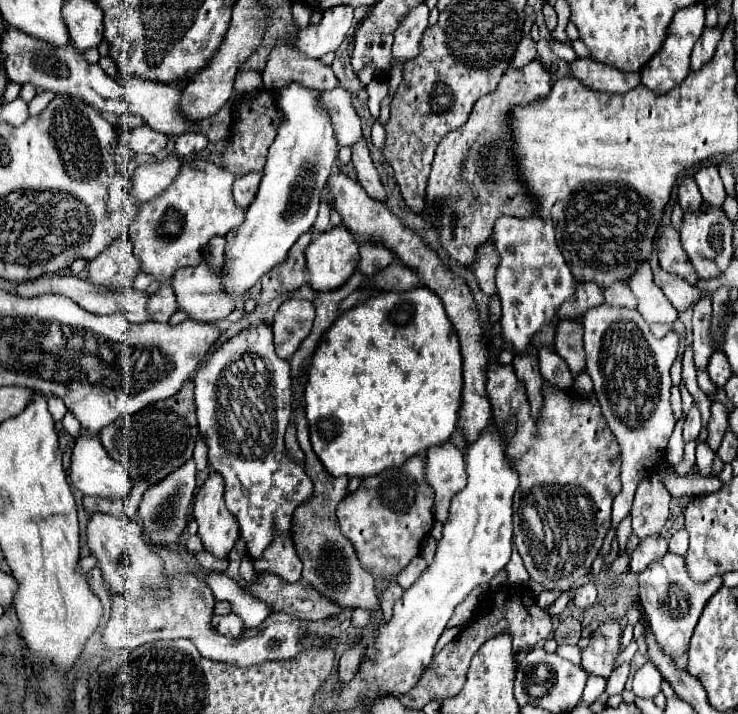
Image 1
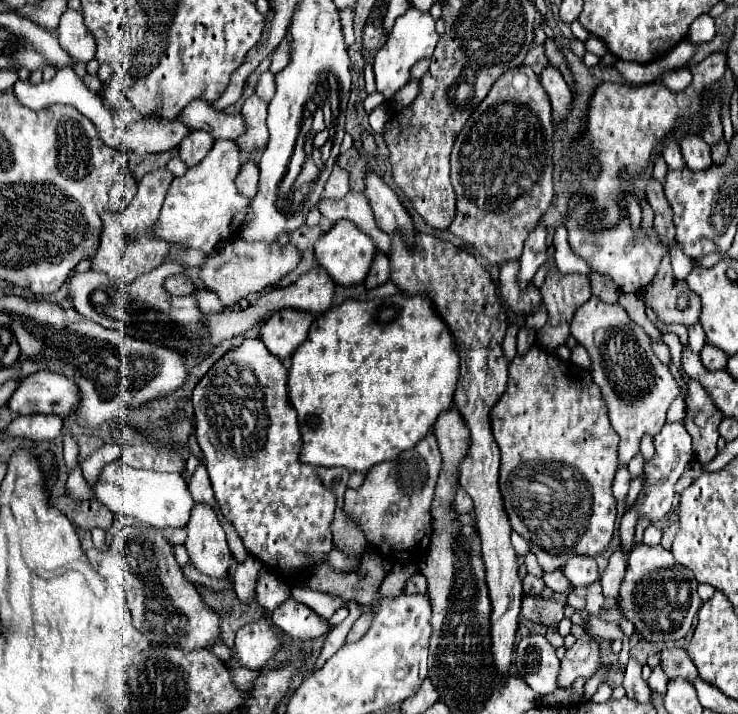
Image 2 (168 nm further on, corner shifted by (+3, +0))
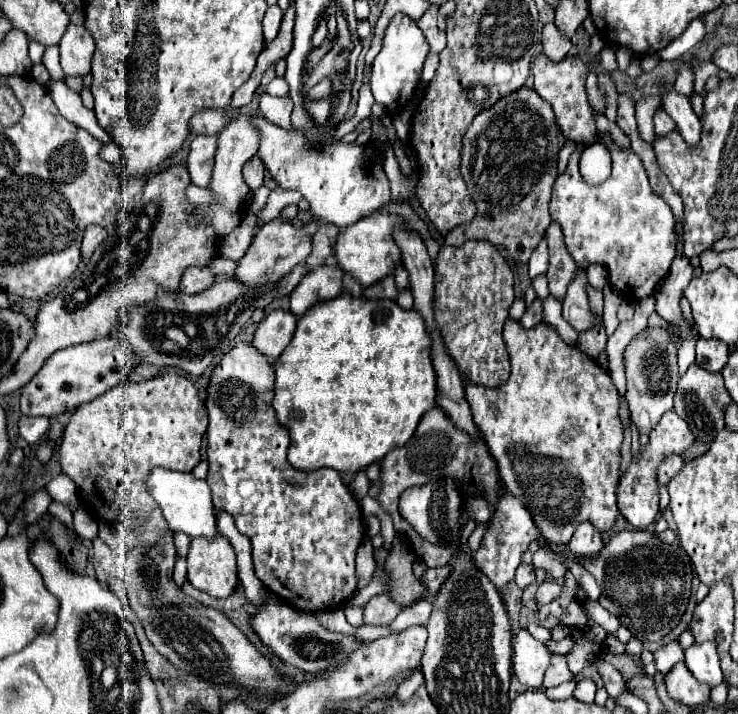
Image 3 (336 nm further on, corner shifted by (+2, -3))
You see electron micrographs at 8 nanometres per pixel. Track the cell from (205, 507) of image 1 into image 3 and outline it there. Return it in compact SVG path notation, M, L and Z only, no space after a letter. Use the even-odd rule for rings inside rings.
M216 534L216 538L194 538L190 542L190 552L188 552L188 580L208 592L214 598L226 598L228 594L234 592L238 584L238 574L236 574L236 554L232 550L232 544L228 538L222 534Z

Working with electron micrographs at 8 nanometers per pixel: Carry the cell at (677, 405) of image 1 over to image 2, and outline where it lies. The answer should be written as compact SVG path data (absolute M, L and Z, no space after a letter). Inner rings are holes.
M652 341L653 351L656 356L660 359L660 361L669 367L670 363L672 362L669 348L665 345L662 341Z

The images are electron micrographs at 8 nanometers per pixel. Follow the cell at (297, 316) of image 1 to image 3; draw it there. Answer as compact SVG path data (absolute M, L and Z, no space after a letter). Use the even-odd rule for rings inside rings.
M272 310L260 324L254 334L252 346L268 356L270 362L276 362L276 358L284 352L288 342L292 340L292 334L296 332L298 318L288 310Z

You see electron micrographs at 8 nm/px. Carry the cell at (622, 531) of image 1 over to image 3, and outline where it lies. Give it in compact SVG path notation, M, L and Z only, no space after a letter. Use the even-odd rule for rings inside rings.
M648 330L646 340L632 340L624 350L624 366L628 378L626 398L632 412L632 424L638 434L648 436L652 432L652 426L656 426L656 422L660 422L660 418L672 410L674 392L680 380L676 370L676 346L668 342L668 336L664 332Z

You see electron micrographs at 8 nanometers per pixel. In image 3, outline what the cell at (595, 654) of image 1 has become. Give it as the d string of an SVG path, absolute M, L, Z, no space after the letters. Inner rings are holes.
M554 654L554 656L552 656L552 664L550 664L550 668L548 668L546 676L544 676L544 686L546 686L546 688L554 688L554 686L558 686L558 684L562 684L562 682L568 682L572 676L574 676L574 674L572 674L570 668L568 668L566 656Z

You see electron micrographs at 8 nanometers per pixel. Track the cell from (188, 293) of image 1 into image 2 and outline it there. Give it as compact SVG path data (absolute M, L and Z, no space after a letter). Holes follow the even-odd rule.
M229 239L221 249L213 251L207 257L205 265L201 267L201 281L209 291L217 293L225 305L235 305L239 299L275 287L287 273L297 267L297 263L301 261L299 253L301 251L293 243L281 243L279 239L275 243L247 243Z

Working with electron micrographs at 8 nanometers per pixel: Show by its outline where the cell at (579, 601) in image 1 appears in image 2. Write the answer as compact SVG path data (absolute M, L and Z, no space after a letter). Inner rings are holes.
M575 555L567 561L567 565L563 567L565 575L571 579L573 587L583 587L583 585L591 585L599 579L599 565L595 557L587 557L587 555Z

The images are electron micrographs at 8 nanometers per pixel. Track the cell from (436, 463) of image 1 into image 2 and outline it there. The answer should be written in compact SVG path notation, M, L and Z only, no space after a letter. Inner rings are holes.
M461 487L455 493L455 511L461 511L461 515L473 511L473 499Z

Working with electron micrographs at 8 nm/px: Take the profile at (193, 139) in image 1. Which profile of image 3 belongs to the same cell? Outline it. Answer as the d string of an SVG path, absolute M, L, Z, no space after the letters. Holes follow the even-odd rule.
M196 136L190 144L186 168L196 186L206 186L212 176L212 160L216 152L216 136Z

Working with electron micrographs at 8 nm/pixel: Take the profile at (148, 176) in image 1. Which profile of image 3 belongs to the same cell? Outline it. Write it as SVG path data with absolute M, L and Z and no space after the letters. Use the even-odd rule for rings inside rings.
M190 184L186 188L186 198L192 204L206 204L206 202L210 202L210 192L206 188L198 188L196 184Z

